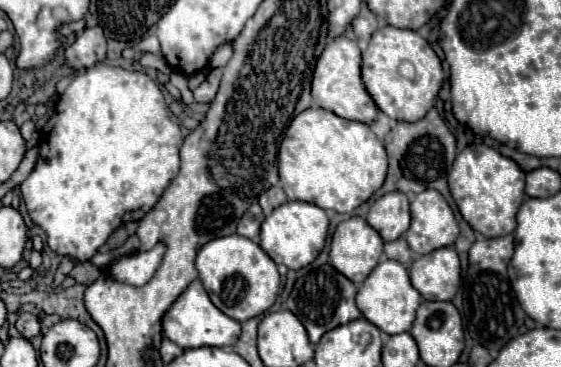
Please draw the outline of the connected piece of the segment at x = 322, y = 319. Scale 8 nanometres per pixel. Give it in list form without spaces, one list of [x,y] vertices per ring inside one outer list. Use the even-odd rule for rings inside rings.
[[[326,263],[322,267],[310,269],[306,275],[296,279],[292,293],[286,299],[286,305],[306,327],[310,343],[318,343],[326,331],[330,331],[338,325],[346,325],[360,317],[354,297],[356,297],[354,283],[350,279],[346,279],[342,273],[338,273],[330,263]]]

